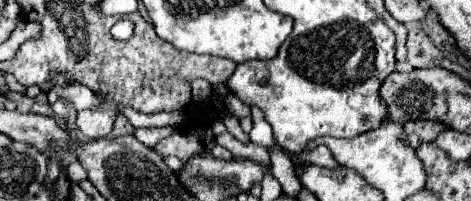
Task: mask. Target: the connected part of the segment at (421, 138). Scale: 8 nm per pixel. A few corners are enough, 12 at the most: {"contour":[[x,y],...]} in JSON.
{"contour":[[410,120],[404,124],[412,148],[434,140],[446,126],[434,120]]}

